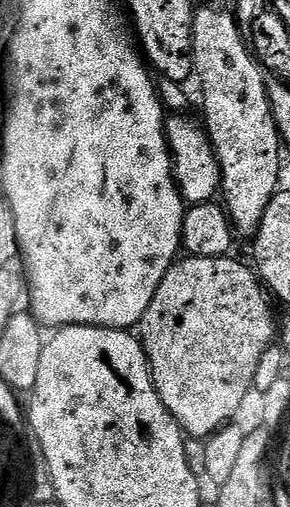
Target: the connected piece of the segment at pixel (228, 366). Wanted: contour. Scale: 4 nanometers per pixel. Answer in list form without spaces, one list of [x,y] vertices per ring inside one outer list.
[[[231,255],[221,257],[192,257],[184,256],[184,261],[179,261],[163,278],[159,281],[159,286],[155,289],[155,294],[151,297],[147,309],[142,310],[141,316],[137,321],[137,340],[141,346],[142,356],[145,358],[145,365],[151,368],[151,377],[149,373],[149,385],[154,390],[155,396],[159,398],[160,404],[167,410],[168,416],[175,422],[176,426],[184,434],[192,433],[195,437],[207,437],[216,431],[223,429],[228,424],[227,415],[231,411],[231,400],[235,397],[235,384],[243,381],[242,372],[250,361],[256,360],[268,348],[267,340],[270,339],[271,333],[267,328],[271,325],[271,317],[267,314],[267,305],[263,302],[265,298],[264,290],[257,280],[256,274],[250,268],[243,266],[241,262],[234,261]]]

